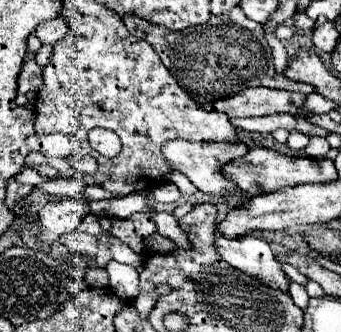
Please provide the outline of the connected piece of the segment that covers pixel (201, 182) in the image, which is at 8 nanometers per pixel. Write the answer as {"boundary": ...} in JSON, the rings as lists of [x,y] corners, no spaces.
{"boundary":[[[171,140],[161,146],[165,160],[173,166],[173,170],[183,172],[203,194],[221,196],[221,192],[235,192],[233,182],[221,178],[221,164],[239,158],[249,148],[245,144],[227,144],[227,142],[189,142],[189,140]]]}

